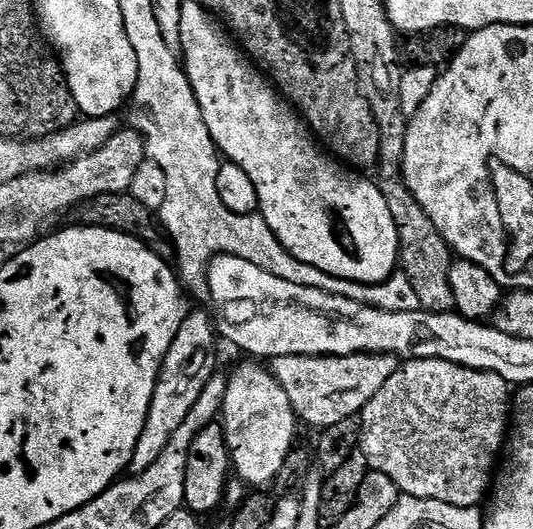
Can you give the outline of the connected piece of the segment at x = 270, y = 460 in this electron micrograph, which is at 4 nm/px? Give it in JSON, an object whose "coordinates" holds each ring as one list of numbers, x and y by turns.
{"coordinates":[[264,365,241,366,234,374,228,375,229,383,225,393,225,403,221,405,220,417,225,427,225,443,229,449,232,469,245,482,250,482,250,487,265,488,268,484,276,483,279,468,283,468,283,460,295,448,293,437,297,434,299,419,297,413,291,408,291,400,287,400,287,392,279,384,279,380]]}

